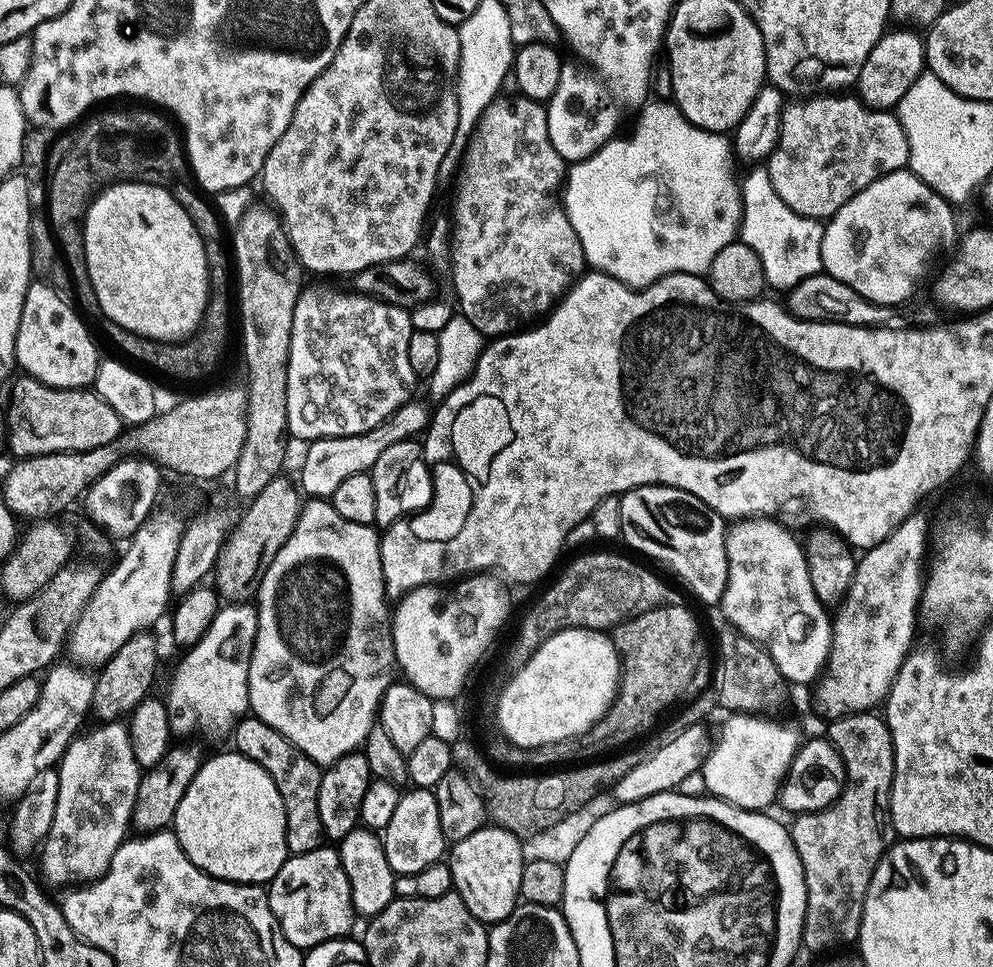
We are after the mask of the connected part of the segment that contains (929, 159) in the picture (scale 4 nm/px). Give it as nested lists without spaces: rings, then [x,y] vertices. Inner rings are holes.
[[[925,71],[906,90],[898,105],[898,119],[908,143],[907,167],[922,182],[932,188],[936,184],[948,184],[956,188],[960,180],[972,180],[972,103],[966,104],[965,96],[959,96],[946,82],[942,82],[933,72]]]

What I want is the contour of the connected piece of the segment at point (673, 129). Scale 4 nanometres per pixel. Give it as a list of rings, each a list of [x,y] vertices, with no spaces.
[[[667,99],[645,103],[639,109],[640,117],[632,128],[632,133],[625,140],[613,138],[603,144],[593,156],[585,160],[575,161],[567,169],[566,187],[562,192],[562,203],[568,212],[570,222],[582,242],[585,261],[595,271],[603,272],[606,276],[613,276],[618,282],[627,284],[637,290],[649,288],[656,280],[662,279],[675,272],[690,272],[693,274],[707,273],[712,265],[712,259],[722,250],[722,246],[733,243],[737,239],[736,231],[740,228],[740,188],[736,185],[736,176],[732,173],[732,160],[734,161],[734,148],[727,135],[718,132],[707,132],[704,128],[694,126],[682,114],[682,110],[674,102]]]

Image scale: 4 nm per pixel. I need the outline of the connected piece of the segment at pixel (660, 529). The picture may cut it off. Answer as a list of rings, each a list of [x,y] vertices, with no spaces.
[[[642,484],[623,493],[620,496],[620,505],[622,506],[620,536],[633,548],[633,550],[631,549],[633,553],[641,552],[641,554],[636,554],[641,557],[649,556],[652,560],[661,560],[670,571],[677,572],[688,583],[689,590],[702,603],[717,605],[723,592],[723,578],[727,575],[727,560],[724,557],[724,528],[723,526],[721,528],[716,522],[700,524],[697,528],[691,528],[690,525],[684,524],[683,516],[675,514],[678,499],[680,499],[680,493],[677,489],[668,488],[665,484]]]

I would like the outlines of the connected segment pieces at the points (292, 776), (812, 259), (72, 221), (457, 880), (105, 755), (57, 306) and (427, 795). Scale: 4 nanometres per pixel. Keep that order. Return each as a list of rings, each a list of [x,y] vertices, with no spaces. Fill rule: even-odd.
[[[245,715],[236,723],[235,751],[242,756],[249,756],[270,778],[274,778],[274,786],[278,786],[278,794],[282,794],[282,802],[286,810],[286,846],[291,855],[306,854],[310,850],[321,847],[325,843],[324,826],[318,812],[320,797],[321,765],[316,764],[294,742],[290,742],[274,726],[262,722],[257,716]]]
[[[767,167],[755,168],[758,169],[744,180],[744,225],[740,228],[739,239],[762,258],[767,287],[787,290],[821,271],[820,242],[824,230],[817,221],[809,216],[799,216],[778,198]]]
[[[148,111],[152,112],[104,112],[94,117],[77,134],[72,149],[57,162],[56,169],[51,169],[46,180],[46,213],[63,256],[68,248],[86,252],[84,216],[101,190],[113,184],[168,186],[186,172],[186,149],[177,125],[159,111]]]
[[[481,826],[451,845],[450,867],[455,891],[463,896],[470,914],[491,926],[497,920],[505,920],[516,909],[526,855],[520,849],[521,837],[515,832],[499,826],[488,827]]]
[[[106,722],[96,726],[92,733],[79,735],[60,758],[58,771],[58,806],[54,810],[54,822],[39,849],[40,868],[52,884],[72,884],[68,886],[91,884],[106,875],[114,854],[126,840],[130,830],[132,810],[142,775],[142,765],[137,762],[132,749],[132,739],[128,737],[127,727],[120,722]]]
[[[33,282],[28,285],[28,293],[24,299],[22,318],[16,335],[16,362],[33,380],[40,380],[52,388],[83,388],[87,389],[95,381],[96,371],[100,368],[102,353],[96,349],[92,336],[86,325],[80,321],[81,313],[71,308],[59,291],[49,285]]]
[[[413,787],[412,792],[401,795],[390,822],[382,830],[386,862],[390,862],[393,872],[405,876],[414,874],[426,866],[437,863],[445,855],[446,841],[442,830],[442,818],[438,810],[435,791]]]

